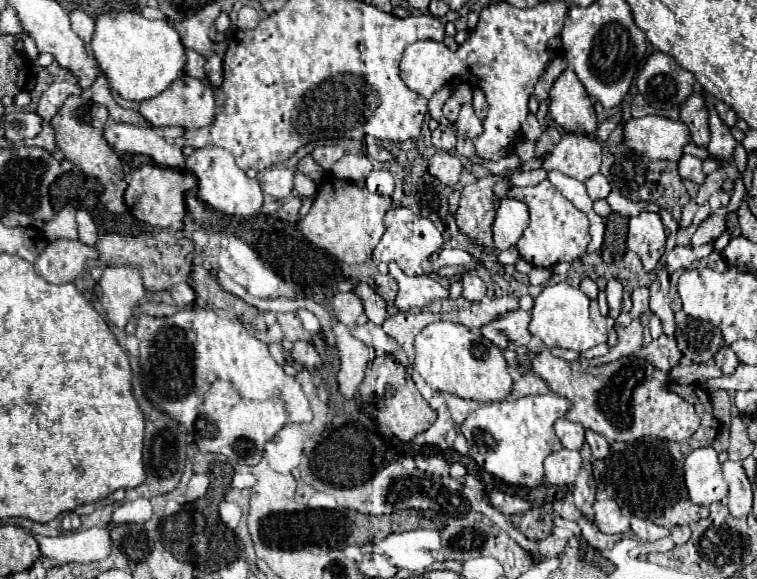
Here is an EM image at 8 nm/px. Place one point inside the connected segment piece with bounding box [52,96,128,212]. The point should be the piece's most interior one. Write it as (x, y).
(79, 125)

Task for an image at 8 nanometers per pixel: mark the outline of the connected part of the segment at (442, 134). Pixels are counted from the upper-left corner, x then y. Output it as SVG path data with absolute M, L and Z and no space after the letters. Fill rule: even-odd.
M438 126L434 132L432 132L432 144L436 150L452 150L456 146L456 138L454 138L454 132L448 128L448 126Z

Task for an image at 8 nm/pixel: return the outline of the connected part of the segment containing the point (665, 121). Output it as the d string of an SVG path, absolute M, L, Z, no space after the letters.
M664 116L630 118L624 126L626 144L648 156L650 160L678 162L684 154L684 146L692 142L690 130L682 120L670 120Z

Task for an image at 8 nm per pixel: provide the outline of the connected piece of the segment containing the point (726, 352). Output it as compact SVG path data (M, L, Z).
M726 344L716 352L714 362L716 362L716 366L724 372L724 376L734 374L734 370L736 370L736 366L738 366L738 358L736 358L736 354L734 354L734 352L730 350L730 346L726 346Z

